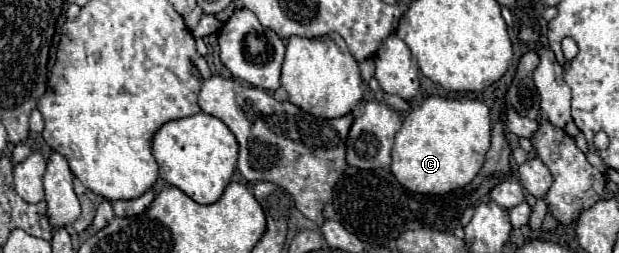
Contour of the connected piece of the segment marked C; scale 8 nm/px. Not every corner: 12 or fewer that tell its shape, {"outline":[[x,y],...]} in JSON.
{"outline":[[427,97],[395,135],[391,173],[443,195],[479,173],[481,101]]}

